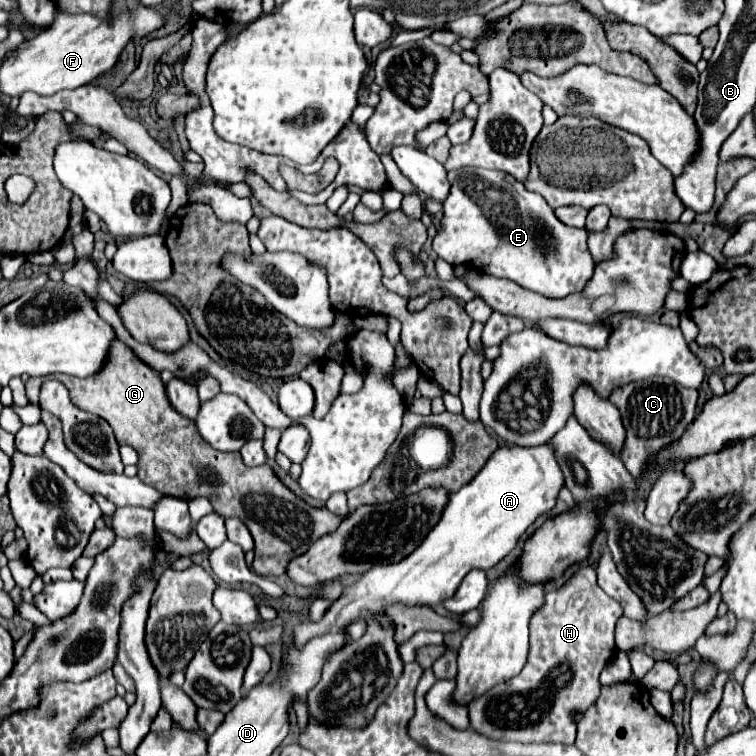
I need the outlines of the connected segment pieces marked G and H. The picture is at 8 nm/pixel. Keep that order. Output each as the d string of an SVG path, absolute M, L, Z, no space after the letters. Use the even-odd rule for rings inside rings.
M121 340L111 344L111 356L99 376L83 380L57 376L57 380L67 386L71 402L77 408L105 418L113 428L117 442L137 450L137 476L141 482L181 500L205 496L219 516L241 518L255 540L253 570L257 574L265 578L287 574L289 560L307 552L317 538L339 526L341 520L335 514L327 512L327 508L313 508L299 500L281 484L269 466L247 468L239 452L219 452L211 448L199 436L195 422L179 416L179 412L171 408L159 372L139 360ZM149 462L157 462L157 466L151 466L151 472Z
M591 566L579 568L559 590L547 592L545 606L531 620L531 652L525 668L521 670L519 676L503 684L495 684L495 688L489 688L483 696L471 700L469 704L471 728L499 742L573 744L577 736L577 722L581 720L583 712L587 712L587 708L599 698L601 692L599 674L615 652L613 630L619 616L623 616L621 604L599 588L597 574Z

